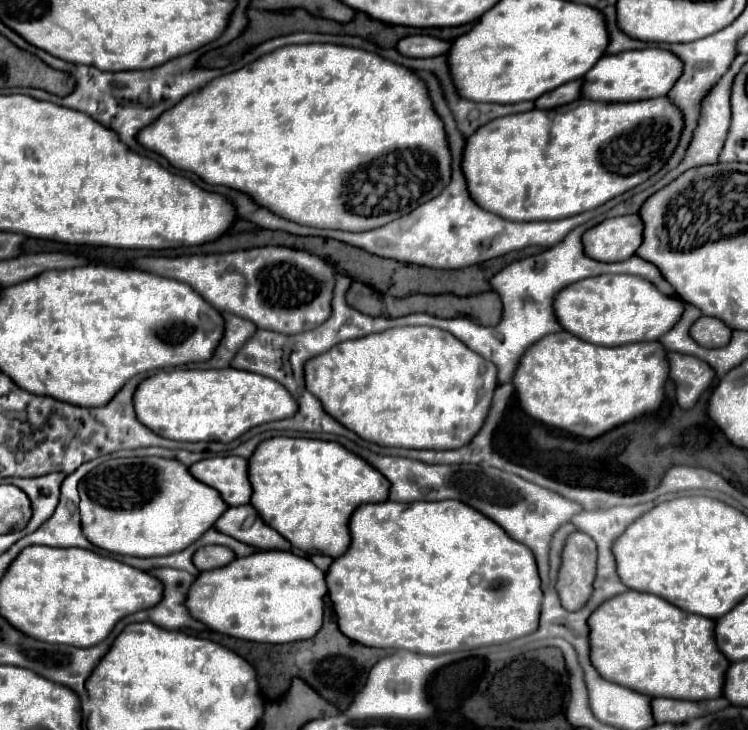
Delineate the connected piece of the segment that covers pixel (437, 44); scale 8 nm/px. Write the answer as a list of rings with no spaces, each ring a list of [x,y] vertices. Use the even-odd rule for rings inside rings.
[[[411,35],[399,39],[395,49],[405,57],[437,57],[449,51],[449,43],[429,35]]]

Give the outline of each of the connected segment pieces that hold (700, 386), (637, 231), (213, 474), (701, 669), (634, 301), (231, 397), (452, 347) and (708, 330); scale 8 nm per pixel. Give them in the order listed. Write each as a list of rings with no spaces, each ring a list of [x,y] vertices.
[[[667,351],[669,359],[669,379],[675,383],[677,391],[677,403],[683,409],[691,409],[701,393],[709,387],[713,381],[713,371],[703,363],[701,359],[695,359],[693,355],[683,355],[675,351]]]
[[[637,215],[611,217],[583,233],[583,251],[595,261],[623,261],[639,249],[643,223]]]
[[[211,457],[201,459],[189,467],[189,473],[219,491],[227,505],[243,505],[251,499],[251,485],[247,477],[247,459],[243,457]]]
[[[625,591],[601,603],[587,625],[589,659],[603,679],[649,697],[701,701],[723,695],[723,671],[729,661],[715,645],[711,619],[679,611],[651,593]]]
[[[597,275],[597,277],[587,277],[577,283],[571,283],[563,287],[555,297],[553,297],[553,311],[557,323],[563,327],[563,331],[593,343],[593,345],[625,345],[625,343],[635,343],[635,341],[657,341],[661,335],[665,335],[671,329],[671,323],[679,319],[679,311],[683,311],[681,301],[677,299],[667,299],[667,295],[659,295],[651,283],[643,281],[641,277],[633,275]]]
[[[173,369],[143,379],[133,393],[133,407],[137,421],[165,439],[229,443],[251,427],[291,417],[295,399],[273,379],[251,371]]]
[[[395,327],[343,341],[331,351],[305,363],[305,389],[313,393],[329,415],[361,439],[381,447],[457,449],[483,427],[483,415],[497,387],[495,365],[437,327]]]
[[[699,317],[691,325],[689,335],[703,347],[723,347],[731,339],[731,329],[727,329],[725,323],[719,323],[719,319]]]

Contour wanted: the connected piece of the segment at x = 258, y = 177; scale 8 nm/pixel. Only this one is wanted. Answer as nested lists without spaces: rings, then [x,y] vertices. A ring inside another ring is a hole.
[[[315,43],[315,45],[285,45],[283,49],[275,49],[253,63],[249,67],[241,67],[233,73],[219,75],[217,79],[209,81],[205,87],[197,89],[195,93],[189,93],[183,97],[183,101],[177,103],[177,107],[171,107],[163,115],[159,115],[153,123],[143,127],[137,133],[137,141],[159,155],[163,155],[173,167],[183,171],[193,171],[209,185],[223,185],[235,191],[241,191],[249,195],[259,207],[269,209],[271,213],[305,225],[305,227],[317,227],[317,229],[341,229],[341,231],[369,231],[375,227],[381,227],[383,223],[391,223],[393,219],[399,219],[407,213],[411,213],[421,203],[427,203],[427,199],[433,199],[447,187],[451,181],[451,155],[447,149],[445,129],[437,113],[433,111],[431,99],[427,95],[427,89],[423,81],[407,67],[395,65],[375,53],[343,47],[343,45],[331,45],[331,43]]]

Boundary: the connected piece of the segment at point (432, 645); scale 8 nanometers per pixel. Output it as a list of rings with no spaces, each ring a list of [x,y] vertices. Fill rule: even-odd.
[[[383,501],[383,503],[367,503],[359,505],[357,511],[353,511],[349,519],[349,531],[351,531],[351,545],[347,553],[333,559],[331,567],[325,573],[327,579],[327,593],[333,601],[333,609],[337,611],[337,623],[343,635],[349,639],[369,645],[369,647],[383,647],[383,649],[407,649],[413,653],[425,653],[425,655],[441,655],[451,651],[467,651],[487,645],[501,645],[511,639],[529,635],[537,627],[539,617],[539,603],[543,599],[541,587],[539,587],[539,575],[535,567],[535,557],[523,543],[511,539],[497,523],[487,519],[485,515],[477,513],[473,507],[461,503],[461,501],[413,501],[413,503],[395,503],[395,501]]]

